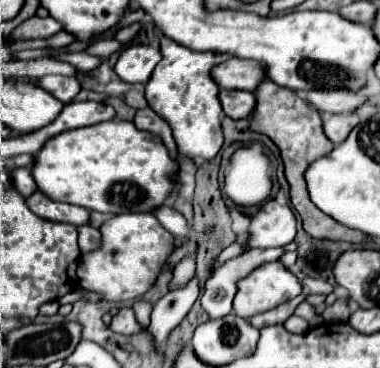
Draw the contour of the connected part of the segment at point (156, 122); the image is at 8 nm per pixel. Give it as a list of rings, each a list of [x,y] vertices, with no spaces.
[[[151,107],[137,111],[133,123],[135,123],[139,129],[143,129],[143,131],[149,131],[149,133],[153,133],[153,135],[159,135],[159,137],[163,139],[165,147],[169,149],[169,153],[177,159],[177,145],[175,145],[175,139],[173,139],[173,135],[171,135],[171,127],[169,127],[169,123],[167,123],[165,119],[161,119],[157,113],[153,113]]]

